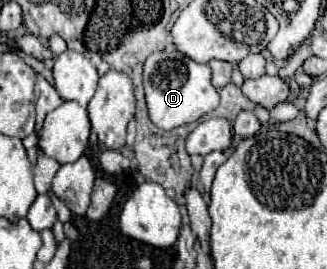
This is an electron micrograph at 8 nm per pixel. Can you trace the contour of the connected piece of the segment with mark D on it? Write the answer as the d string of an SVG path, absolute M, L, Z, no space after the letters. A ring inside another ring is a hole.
M178 50L154 52L144 64L144 90L150 120L160 130L174 130L178 126L200 120L204 114L216 110L220 104L218 90L210 84L210 66L198 64Z

